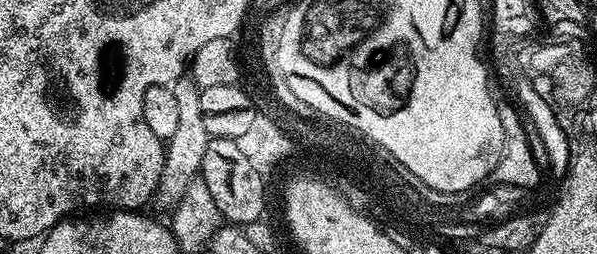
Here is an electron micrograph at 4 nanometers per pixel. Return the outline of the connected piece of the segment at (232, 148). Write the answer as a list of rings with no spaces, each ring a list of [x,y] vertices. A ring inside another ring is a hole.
[[[210,137],[207,152],[203,152],[203,164],[199,175],[207,184],[211,197],[222,219],[240,228],[252,222],[260,222],[265,215],[265,184],[267,178],[255,171],[254,166],[242,153],[236,137]]]

